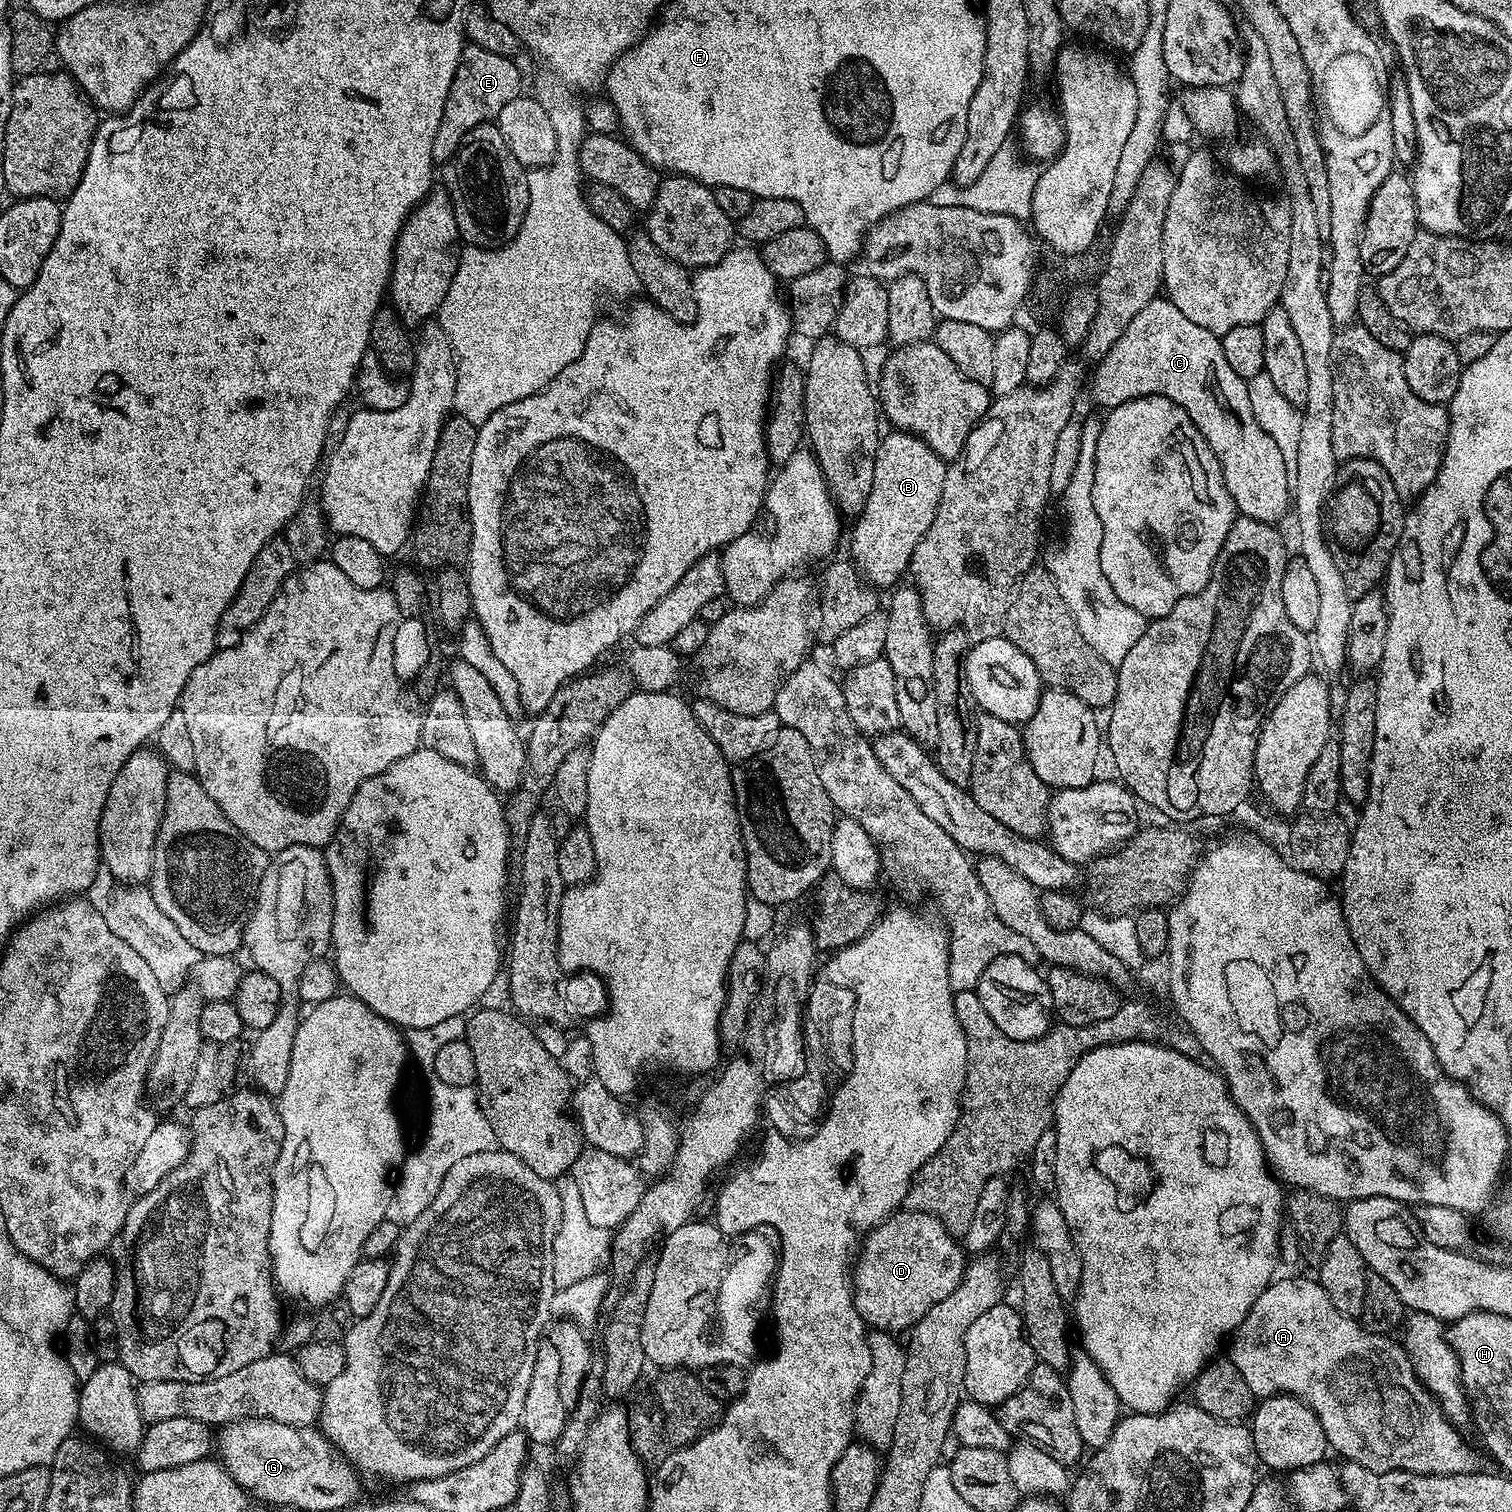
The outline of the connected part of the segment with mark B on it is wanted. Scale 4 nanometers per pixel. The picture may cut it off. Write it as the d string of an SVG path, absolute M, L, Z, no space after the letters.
M892 430L881 435L874 458L874 478L865 508L852 532L851 563L855 571L877 590L901 583L900 575L909 571L914 546L922 542L934 522L948 464L922 438L912 432Z

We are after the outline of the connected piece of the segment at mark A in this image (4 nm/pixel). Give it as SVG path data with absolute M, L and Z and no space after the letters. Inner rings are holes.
M1273 1279L1265 1292L1258 1298L1258 1302L1254 1302L1250 1314L1246 1314L1242 1326L1236 1328L1230 1340L1230 1345L1232 1344L1231 1362L1234 1366L1238 1366L1242 1378L1246 1378L1246 1386L1250 1386L1253 1397L1267 1398L1281 1394L1297 1396L1310 1406L1310 1410L1314 1410L1318 1422L1322 1422L1322 1430L1328 1439L1329 1449L1333 1453L1337 1452L1338 1455L1345 1456L1343 1458L1345 1461L1366 1466L1366 1470L1374 1470L1375 1472L1417 1472L1427 1476L1453 1476L1463 1472L1477 1471L1478 1464L1476 1464L1476 1456L1472 1453L1471 1446L1460 1437L1460 1432L1456 1429L1459 1427L1441 1412L1439 1404L1432 1399L1431 1392L1417 1378L1416 1372L1412 1369L1412 1359L1408 1357L1408 1351L1405 1350L1399 1339L1391 1340L1393 1337L1383 1332L1370 1332L1362 1326L1359 1319L1342 1314L1334 1306L1334 1302L1330 1302L1330 1294L1326 1294L1326 1290L1320 1284L1319 1279L1280 1279Z

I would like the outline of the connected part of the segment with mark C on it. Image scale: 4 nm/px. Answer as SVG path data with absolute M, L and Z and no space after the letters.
M1157 298L1149 302L1144 309L1138 310L1138 314L1134 314L1134 322L1130 322L1130 326L1126 326L1126 330L1118 338L1118 342L1114 342L1114 346L1110 346L1108 353L1099 360L1095 368L1096 373L1093 376L1091 373L1090 376L1090 384L1092 380L1090 395L1101 409L1117 408L1122 406L1122 402L1130 402L1134 398L1142 398L1143 396L1161 396L1162 398L1170 398L1178 406L1182 406L1182 410L1186 410L1190 422L1194 422L1194 426L1198 426L1202 438L1206 438L1206 446L1210 446L1214 458L1218 458L1224 485L1230 494L1230 498L1236 503L1236 511L1239 515L1249 516L1258 522L1275 525L1277 522L1280 522L1276 520L1283 518L1284 511L1287 508L1289 511L1290 465L1282 458L1282 450L1278 450L1278 446L1274 443L1274 438L1270 438L1270 434L1266 434L1266 430L1262 430L1262 426L1258 426L1258 418L1254 418L1254 410L1250 407L1248 381L1241 378L1238 374L1234 374L1234 370L1230 367L1230 362L1226 362L1226 354L1222 354L1220 337L1215 336L1210 330L1202 330L1202 326L1197 326L1194 322L1190 322L1190 318L1186 318L1186 314L1182 314L1182 310L1178 310L1178 306L1174 306L1167 298Z

